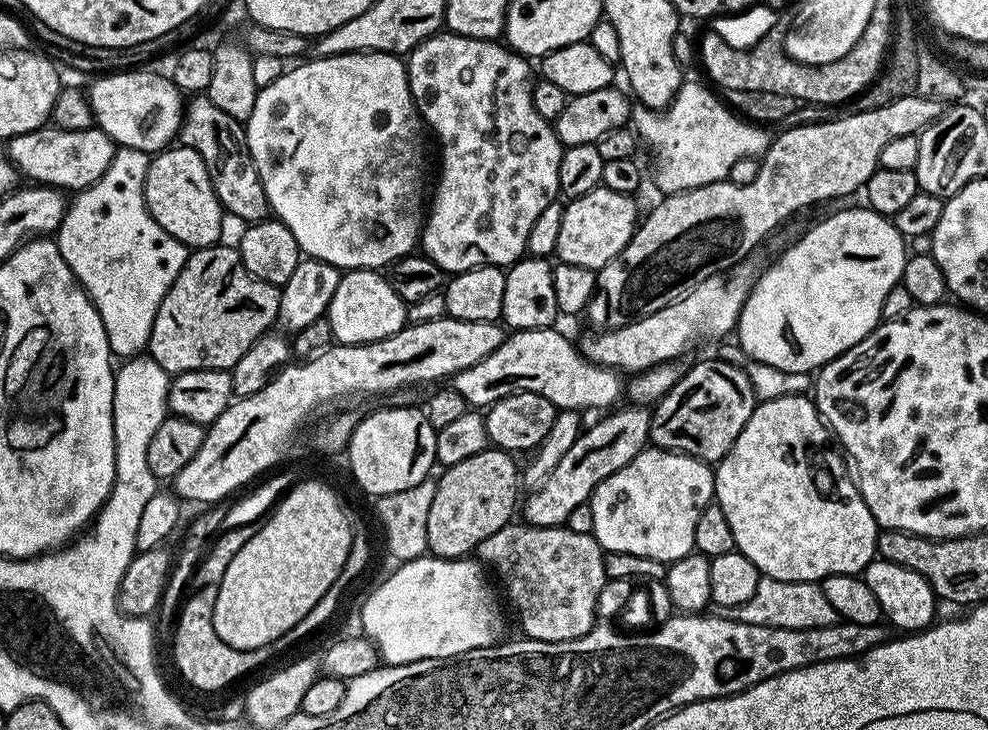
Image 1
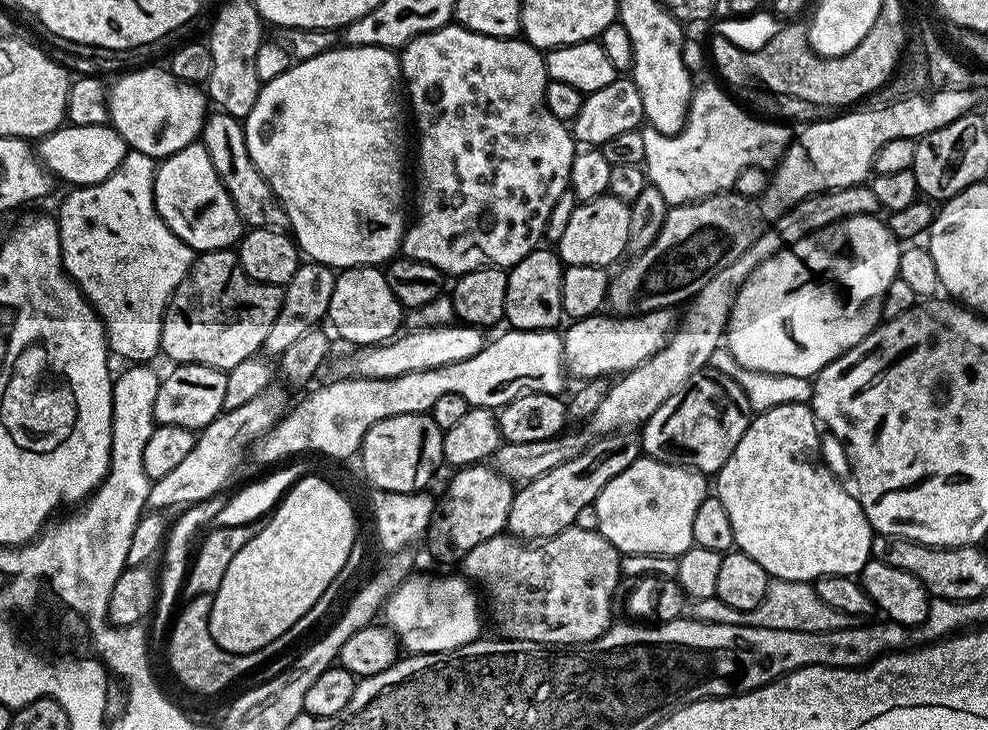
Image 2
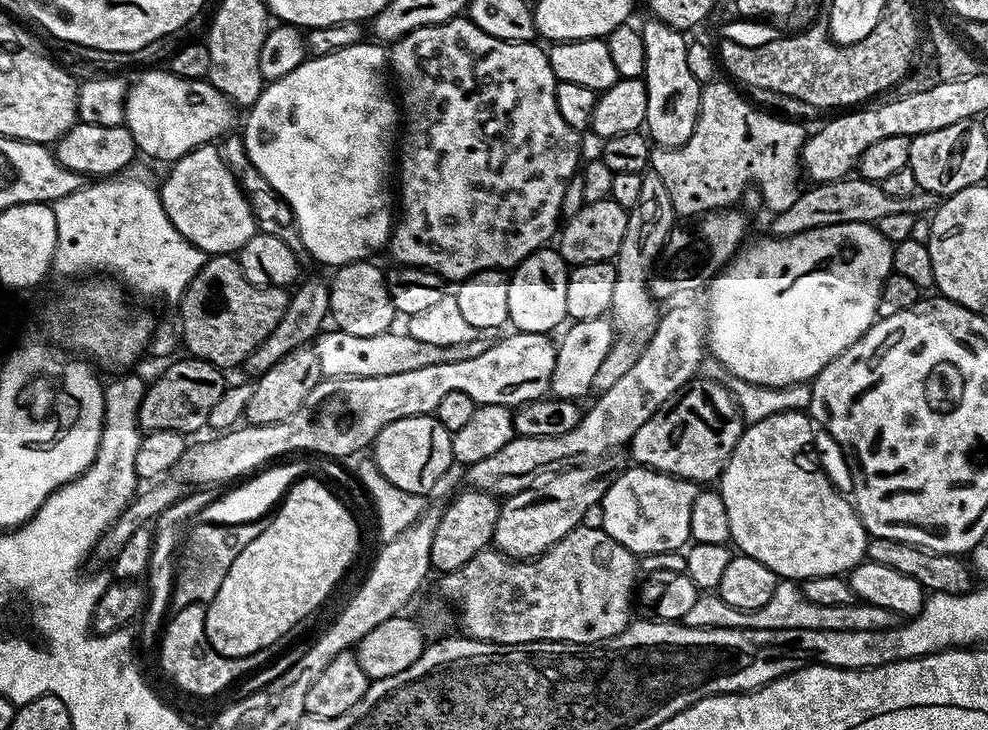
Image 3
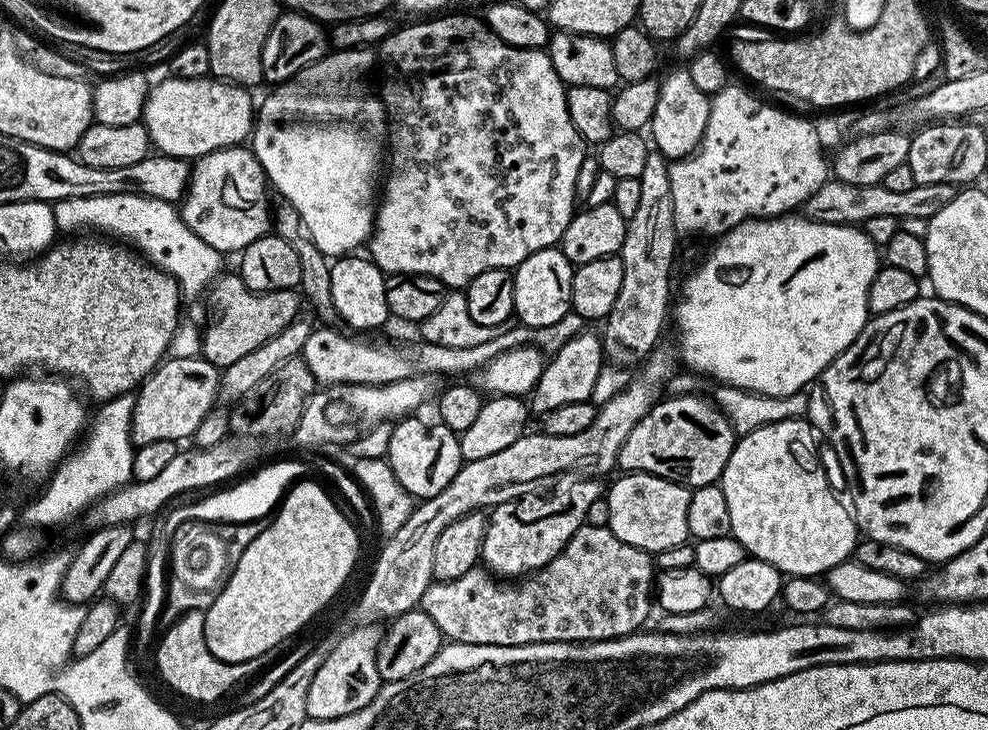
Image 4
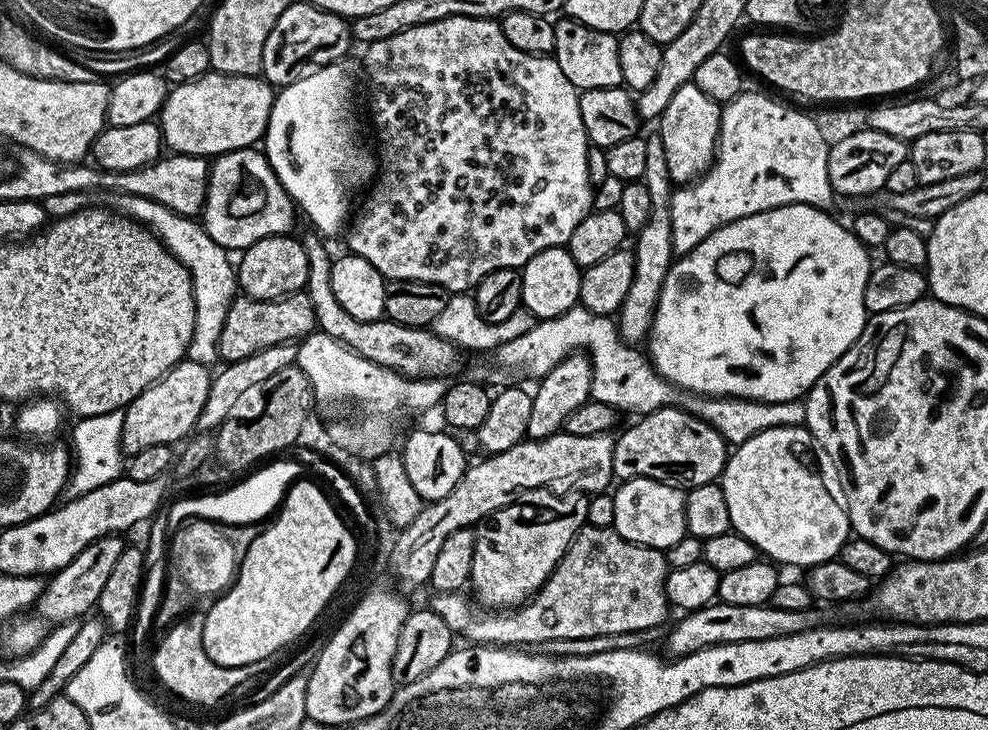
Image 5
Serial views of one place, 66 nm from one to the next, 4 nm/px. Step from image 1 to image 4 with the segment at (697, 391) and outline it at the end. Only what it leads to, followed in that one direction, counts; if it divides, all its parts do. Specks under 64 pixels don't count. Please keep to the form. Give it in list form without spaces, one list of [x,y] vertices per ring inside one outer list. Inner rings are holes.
[[[672,394],[669,400],[661,399],[634,426],[630,438],[622,442],[622,450],[616,455],[621,473],[654,474],[683,484],[689,490],[719,481],[738,437],[730,421],[711,399],[692,395]]]

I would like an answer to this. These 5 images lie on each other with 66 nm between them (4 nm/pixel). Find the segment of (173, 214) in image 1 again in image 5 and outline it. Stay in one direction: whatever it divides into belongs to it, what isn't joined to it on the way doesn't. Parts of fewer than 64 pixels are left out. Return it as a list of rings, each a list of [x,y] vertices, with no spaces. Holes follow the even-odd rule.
[[[259,147],[242,148],[239,152],[226,152],[215,157],[208,174],[208,189],[204,195],[202,223],[206,234],[218,242],[218,246],[229,250],[249,248],[267,236],[282,236],[293,231],[298,209],[293,204],[290,194],[278,182],[270,162]],[[244,176],[249,176],[260,187],[260,205],[256,212],[244,212],[240,216],[240,187]]]

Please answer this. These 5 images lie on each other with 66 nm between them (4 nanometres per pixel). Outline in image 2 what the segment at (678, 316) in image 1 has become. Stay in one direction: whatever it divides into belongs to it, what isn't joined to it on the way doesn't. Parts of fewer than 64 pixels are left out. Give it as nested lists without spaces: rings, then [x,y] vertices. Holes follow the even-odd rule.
[[[659,308],[653,312],[645,312],[638,316],[622,316],[619,317],[615,314],[597,314],[591,316],[590,318],[582,318],[581,320],[571,321],[567,326],[568,329],[563,329],[562,335],[564,338],[564,367],[566,369],[567,375],[569,377],[577,376],[580,382],[590,381],[596,377],[599,377],[601,374],[611,374],[610,372],[616,372],[615,374],[625,374],[631,371],[632,368],[638,367],[639,364],[646,362],[647,359],[651,358],[652,355],[658,354],[664,346],[667,345],[669,336],[673,333],[674,329],[678,324],[678,316],[675,316],[675,311],[672,308]]]

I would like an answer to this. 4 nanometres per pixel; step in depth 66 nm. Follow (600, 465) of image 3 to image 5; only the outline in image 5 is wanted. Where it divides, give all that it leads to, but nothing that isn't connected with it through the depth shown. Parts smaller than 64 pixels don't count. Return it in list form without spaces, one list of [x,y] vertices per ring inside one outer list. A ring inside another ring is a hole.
[[[583,495],[580,496],[568,496],[565,500],[552,496],[545,504],[513,502],[492,512],[475,525],[476,545],[470,588],[481,605],[492,610],[511,610],[532,599],[532,595],[544,585],[546,578],[550,578],[576,532],[584,527],[588,519],[588,500]]]

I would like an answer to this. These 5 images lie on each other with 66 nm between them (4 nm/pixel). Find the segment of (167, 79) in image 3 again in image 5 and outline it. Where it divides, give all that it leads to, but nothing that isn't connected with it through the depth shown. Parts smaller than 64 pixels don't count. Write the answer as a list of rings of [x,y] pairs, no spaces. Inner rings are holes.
[[[210,70],[197,80],[177,84],[169,91],[158,117],[160,133],[164,136],[165,145],[176,154],[215,158],[226,152],[239,152],[242,148],[251,148],[263,141],[264,131],[270,122],[273,99],[272,85],[260,76],[231,76]]]

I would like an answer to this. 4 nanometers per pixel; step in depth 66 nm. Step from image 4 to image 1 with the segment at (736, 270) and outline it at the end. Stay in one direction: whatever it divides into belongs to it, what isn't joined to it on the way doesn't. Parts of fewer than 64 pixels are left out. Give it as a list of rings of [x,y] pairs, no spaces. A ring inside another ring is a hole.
[[[867,206],[861,208],[844,208],[841,212],[836,212],[833,216],[828,216],[825,220],[820,220],[797,244],[792,244],[768,269],[759,273],[756,285],[748,295],[748,300],[744,303],[744,309],[740,315],[738,325],[738,343],[744,350],[745,357],[766,362],[766,366],[778,366],[778,370],[790,370],[791,372],[815,373],[817,370],[829,364],[834,358],[838,358],[846,350],[858,346],[862,338],[866,338],[876,329],[876,325],[882,320],[882,302],[886,302],[886,294],[894,290],[901,283],[904,275],[904,264],[910,255],[909,249],[904,249],[906,238],[896,229],[895,223],[887,216],[880,216]]]

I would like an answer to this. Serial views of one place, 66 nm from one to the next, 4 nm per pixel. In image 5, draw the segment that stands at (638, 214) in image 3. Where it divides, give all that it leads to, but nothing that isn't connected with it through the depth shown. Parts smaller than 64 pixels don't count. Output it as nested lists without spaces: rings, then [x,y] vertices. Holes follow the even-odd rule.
[[[648,134],[645,137],[646,159],[643,183],[648,192],[648,214],[643,227],[636,233],[636,246],[632,248],[634,278],[630,288],[623,298],[620,311],[616,314],[617,334],[625,343],[631,346],[641,345],[652,326],[653,314],[656,310],[657,298],[660,293],[665,274],[674,257],[671,250],[671,228],[669,202],[672,193],[672,181],[666,166],[666,156],[663,137],[659,134]]]

